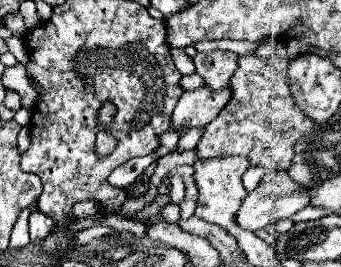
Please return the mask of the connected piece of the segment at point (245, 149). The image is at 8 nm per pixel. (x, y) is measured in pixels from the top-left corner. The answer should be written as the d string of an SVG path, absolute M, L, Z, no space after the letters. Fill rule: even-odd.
M256 53L238 57L238 71L230 79L232 99L220 111L220 115L204 127L202 139L196 147L198 161L222 157L222 155L242 155L250 159L250 165L262 165L270 171L288 171L294 159L294 145L306 135L320 129L302 111L294 109L294 99L288 85L290 59L268 57L262 59Z

